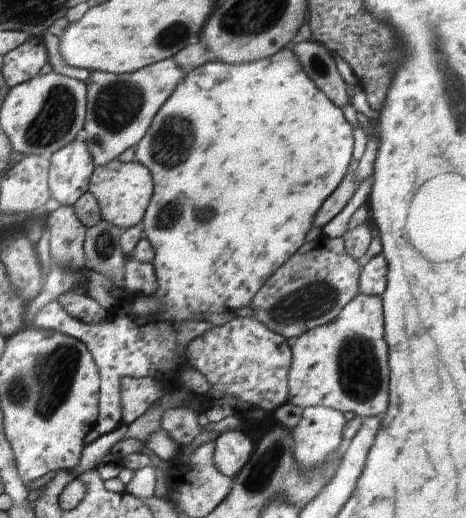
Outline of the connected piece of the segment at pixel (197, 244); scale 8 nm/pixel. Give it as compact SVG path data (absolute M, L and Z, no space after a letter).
M291 46L282 48L272 55L272 57L250 63L222 63L222 61L215 59L185 74L184 79L178 84L178 87L174 89L172 95L164 102L164 105L162 105L158 113L154 116L154 119L152 119L146 135L138 142L138 147L133 157L134 162L141 163L150 170L154 181L152 199L150 199L150 203L146 208L142 223L144 224L143 235L150 241L150 245L152 245L155 253L151 264L155 269L158 289L154 291L153 296L158 301L160 299L162 300L162 303L164 303L162 307L164 309L161 312L150 315L138 315L134 311L132 302L127 303L126 300L117 300L115 306L107 310L106 319L103 318L101 323L86 324L77 318L71 317L62 308L62 305L58 303L58 300L56 300L50 301L48 305L44 305L34 315L34 319L32 319L30 325L34 329L52 329L52 331L59 331L64 335L76 338L78 341L83 341L84 345L90 350L100 375L99 415L95 425L98 435L112 433L114 429L118 429L120 422L123 421L120 391L122 391L121 383L125 377L152 377L152 379L158 379L160 381L164 381L164 377L166 377L176 387L176 381L180 380L182 373L190 366L188 361L186 361L186 348L180 351L180 355L176 354L176 333L178 333L178 329L180 329L182 323L186 323L190 319L194 320L195 317L197 318L202 313L228 313L229 310L236 311L240 307L250 306L250 301L260 291L262 283L268 281L280 269L280 266L284 265L296 251L304 250L307 247L304 237L312 229L314 216L318 213L324 201L328 199L328 196L340 185L340 181L344 179L346 173L355 164L356 158L353 155L353 151L354 131L352 131L352 124L346 120L342 109L334 105L316 87L314 81L306 75Z

